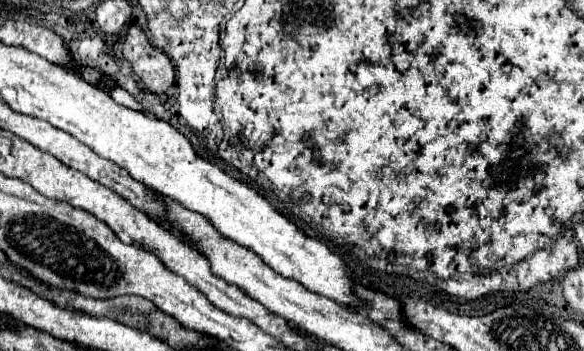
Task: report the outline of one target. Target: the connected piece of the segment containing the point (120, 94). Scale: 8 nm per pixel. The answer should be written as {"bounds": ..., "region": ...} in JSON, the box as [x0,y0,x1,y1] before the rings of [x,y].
{"bounds":[101,87,145,113],"region":[[[116,87],[114,89],[109,88],[101,88],[103,91],[107,92],[115,102],[118,104],[124,105],[130,109],[140,111],[145,113],[143,106],[135,100],[133,96],[131,96],[126,90],[121,87]]]}

